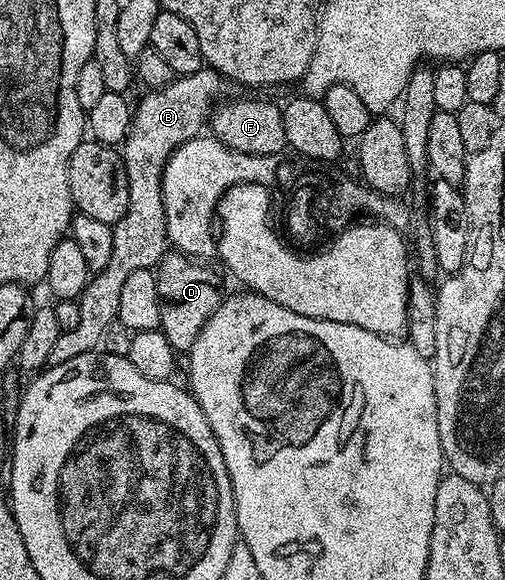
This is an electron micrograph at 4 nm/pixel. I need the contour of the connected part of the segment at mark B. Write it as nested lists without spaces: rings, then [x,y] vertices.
[[[203,67],[194,73],[174,76],[173,80],[161,87],[150,88],[138,105],[133,109],[133,121],[129,124],[129,133],[120,150],[122,159],[125,160],[127,171],[127,215],[119,219],[113,226],[113,238],[115,243],[111,250],[111,261],[103,271],[92,274],[91,280],[81,292],[79,298],[79,323],[74,329],[66,329],[55,339],[55,344],[49,356],[49,365],[67,363],[67,359],[75,359],[78,355],[94,352],[100,346],[107,327],[117,320],[119,315],[119,298],[123,292],[123,286],[127,278],[135,271],[153,269],[161,262],[162,257],[170,248],[169,236],[167,235],[167,219],[163,211],[163,171],[167,159],[171,159],[173,152],[183,143],[187,143],[192,137],[202,136],[204,127],[210,120],[215,106],[226,96],[226,78],[216,73],[213,69]]]

